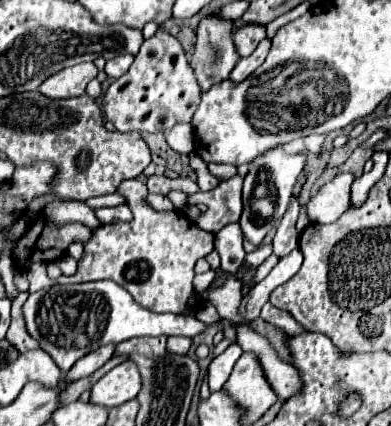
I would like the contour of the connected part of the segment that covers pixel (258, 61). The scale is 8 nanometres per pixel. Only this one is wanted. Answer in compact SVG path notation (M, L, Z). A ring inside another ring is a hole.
M265 38L261 44L259 44L259 48L251 54L251 56L247 56L247 58L241 58L239 62L237 62L237 66L233 68L233 72L231 72L231 76L229 76L229 80L233 82L233 84L239 84L239 82L243 82L249 74L253 74L261 64L263 64L263 60L265 60L265 56L267 56L267 52L269 52L269 48L271 48L271 44L269 44L269 40Z

